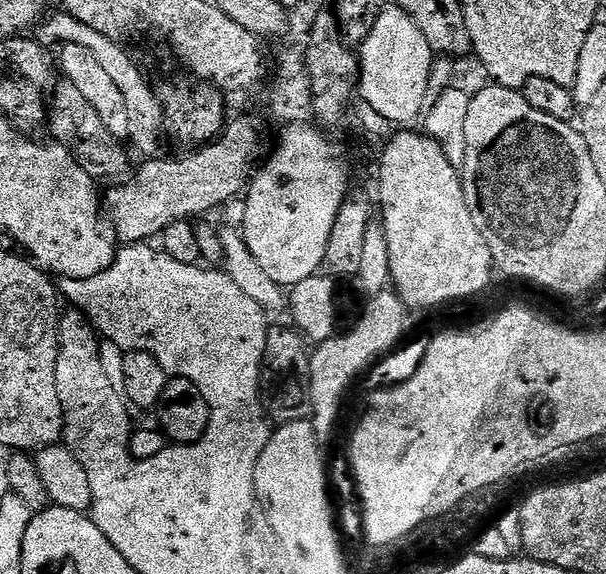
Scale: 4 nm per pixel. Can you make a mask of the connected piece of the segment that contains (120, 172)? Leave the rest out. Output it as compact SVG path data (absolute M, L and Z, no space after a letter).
M61 78L54 83L51 99L47 104L48 128L53 135L50 137L73 155L75 162L79 162L79 166L87 170L93 181L121 182L130 175L130 149L122 141L115 139L111 130L107 130L107 125L100 120L97 111L91 107L91 102L83 98L83 93L70 80Z

